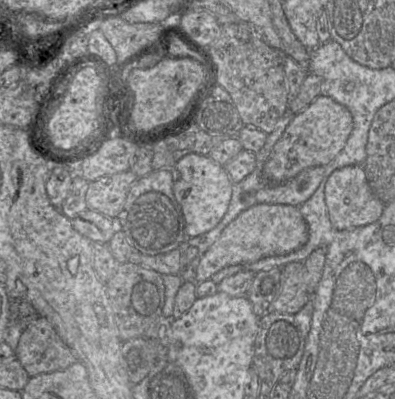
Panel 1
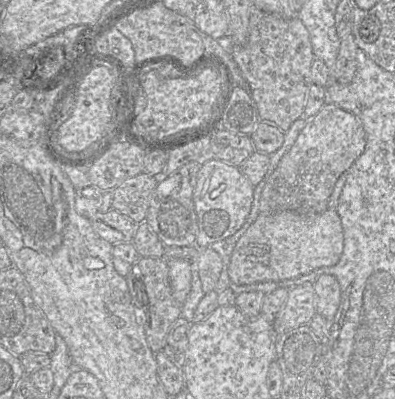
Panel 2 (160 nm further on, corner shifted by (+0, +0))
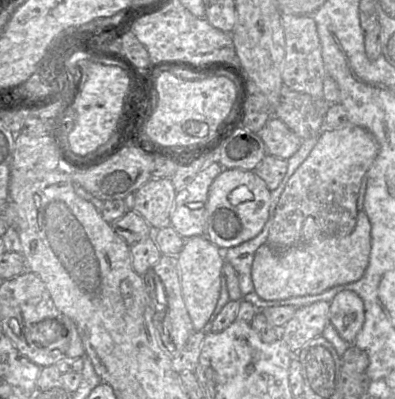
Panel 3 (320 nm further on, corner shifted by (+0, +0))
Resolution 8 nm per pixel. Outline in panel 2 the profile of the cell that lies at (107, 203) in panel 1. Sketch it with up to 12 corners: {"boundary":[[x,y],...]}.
{"boundary":[[144,172],[111,192],[111,208],[143,223],[158,183]]}

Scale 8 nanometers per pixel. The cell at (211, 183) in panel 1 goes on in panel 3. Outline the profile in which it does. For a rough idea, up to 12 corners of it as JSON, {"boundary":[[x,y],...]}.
{"boundary":[[224,169],[209,187],[205,236],[220,250],[256,237],[271,191]]}

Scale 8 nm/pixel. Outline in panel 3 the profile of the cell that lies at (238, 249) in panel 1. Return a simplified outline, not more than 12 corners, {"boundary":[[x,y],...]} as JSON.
{"boundary":[[371,223],[253,258],[253,292],[318,295],[365,273]]}

